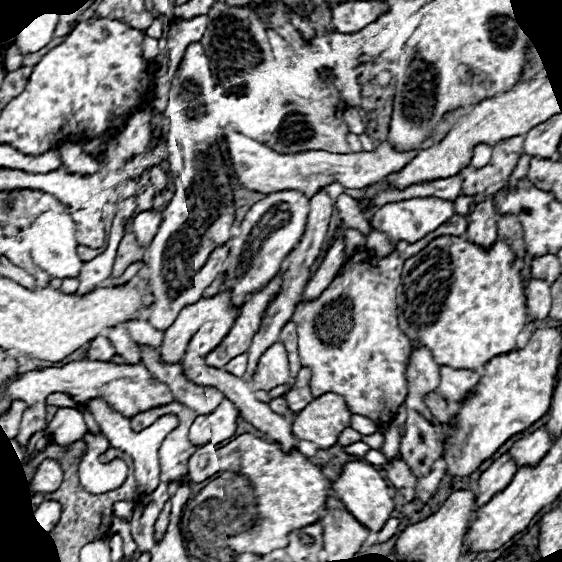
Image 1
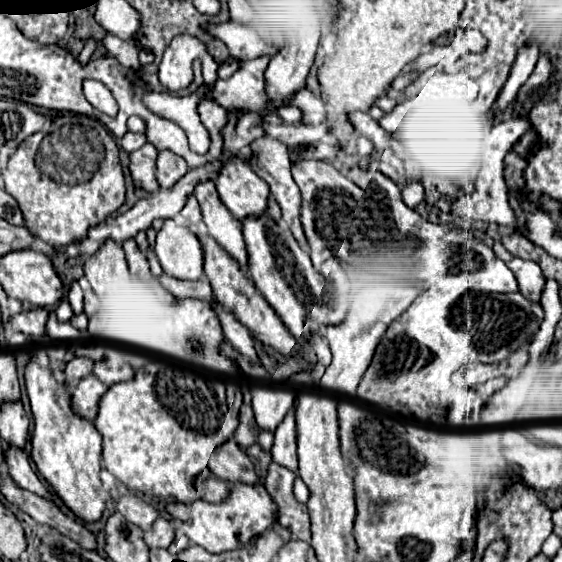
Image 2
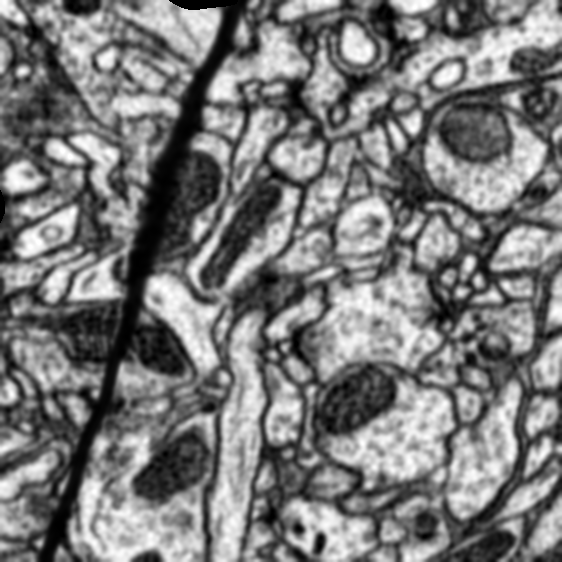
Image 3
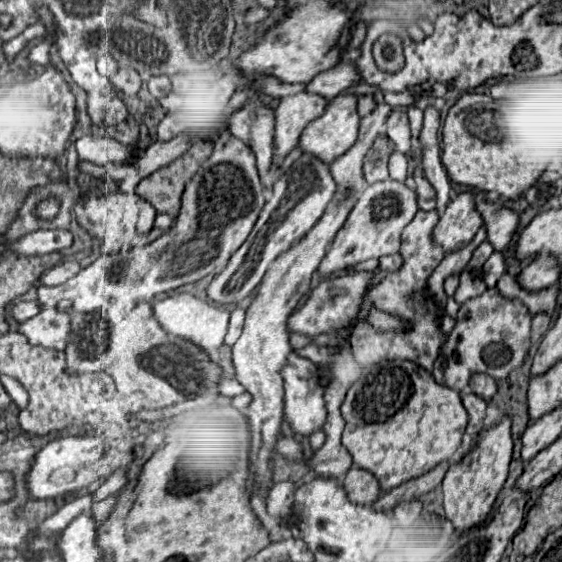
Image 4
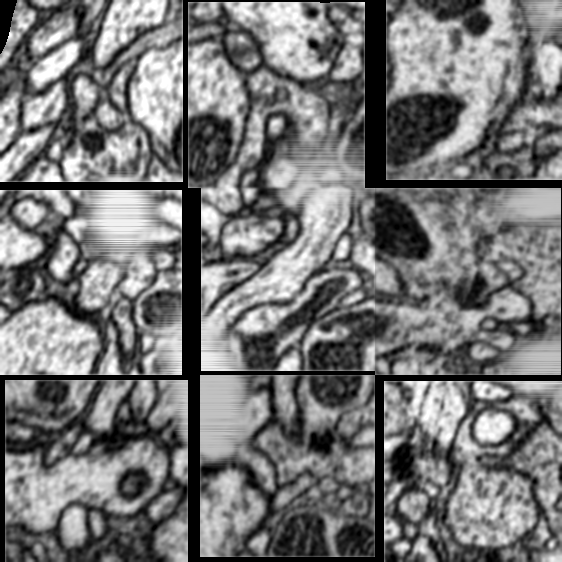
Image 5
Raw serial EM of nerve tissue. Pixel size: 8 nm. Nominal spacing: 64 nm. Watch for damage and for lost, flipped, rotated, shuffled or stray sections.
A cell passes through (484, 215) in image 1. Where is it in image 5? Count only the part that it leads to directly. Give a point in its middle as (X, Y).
(243, 49)

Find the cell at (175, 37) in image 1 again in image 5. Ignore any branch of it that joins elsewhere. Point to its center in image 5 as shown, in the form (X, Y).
(481, 352)

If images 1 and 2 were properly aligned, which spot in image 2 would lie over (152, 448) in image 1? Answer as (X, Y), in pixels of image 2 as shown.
(179, 117)

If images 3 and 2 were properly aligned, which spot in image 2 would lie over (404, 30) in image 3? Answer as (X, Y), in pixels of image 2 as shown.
(136, 52)

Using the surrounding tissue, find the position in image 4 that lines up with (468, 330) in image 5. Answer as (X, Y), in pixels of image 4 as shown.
(86, 293)

